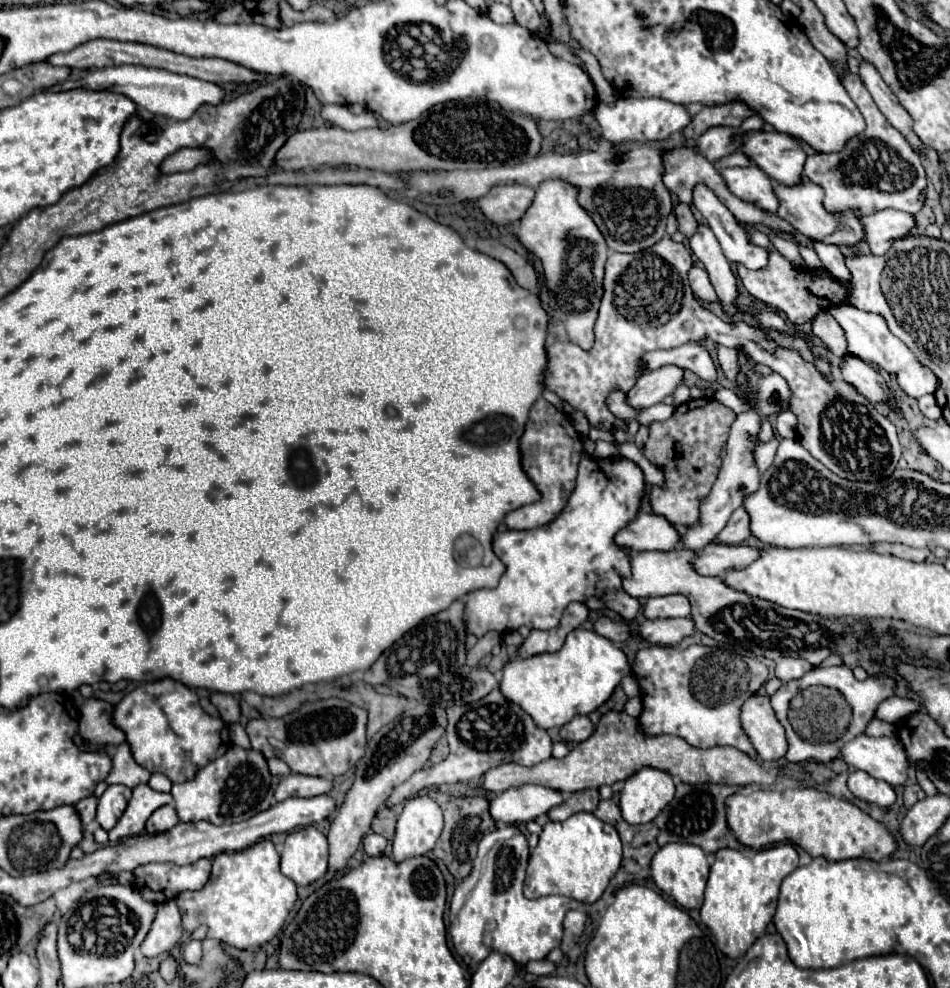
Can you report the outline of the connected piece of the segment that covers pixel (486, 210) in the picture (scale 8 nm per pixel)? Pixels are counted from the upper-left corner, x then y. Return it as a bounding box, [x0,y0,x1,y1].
[475,184,535,224]

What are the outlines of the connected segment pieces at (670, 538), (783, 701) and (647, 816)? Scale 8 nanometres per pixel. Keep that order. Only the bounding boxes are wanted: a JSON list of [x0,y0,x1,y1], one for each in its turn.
[[613,512,679,552],[769,666,895,762],[619,768,675,824]]

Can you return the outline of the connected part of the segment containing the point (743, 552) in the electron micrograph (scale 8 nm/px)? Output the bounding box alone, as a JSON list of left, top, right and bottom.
[693,544,757,576]

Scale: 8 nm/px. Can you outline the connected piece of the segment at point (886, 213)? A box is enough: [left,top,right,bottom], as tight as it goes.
[861,208,915,256]

